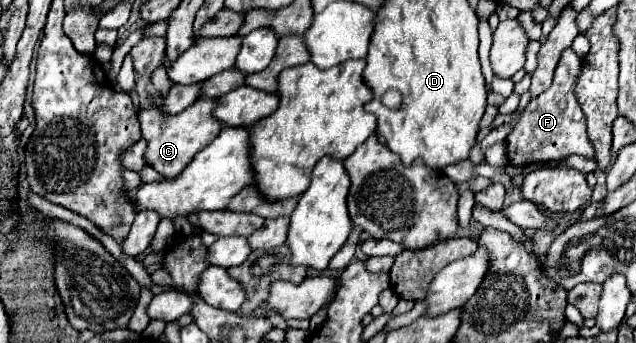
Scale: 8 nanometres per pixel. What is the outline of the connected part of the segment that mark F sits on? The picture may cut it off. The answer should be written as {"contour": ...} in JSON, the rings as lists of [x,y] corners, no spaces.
{"contour":[[[573,48],[563,50],[553,76],[553,84],[527,104],[521,118],[505,138],[507,158],[511,166],[551,162],[551,160],[565,158],[569,154],[581,154],[589,160],[595,160],[591,140],[585,128],[587,118],[583,116],[583,110],[579,108],[579,100],[575,96],[575,84],[577,84],[579,72],[581,72],[581,58],[573,52]]]}

